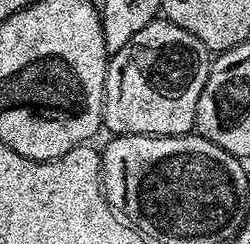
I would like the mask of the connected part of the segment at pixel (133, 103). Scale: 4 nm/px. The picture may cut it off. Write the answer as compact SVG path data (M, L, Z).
M164 20L147 24L110 57L105 77L104 129L113 136L156 134L168 138L190 133L210 61L210 51L191 32Z

